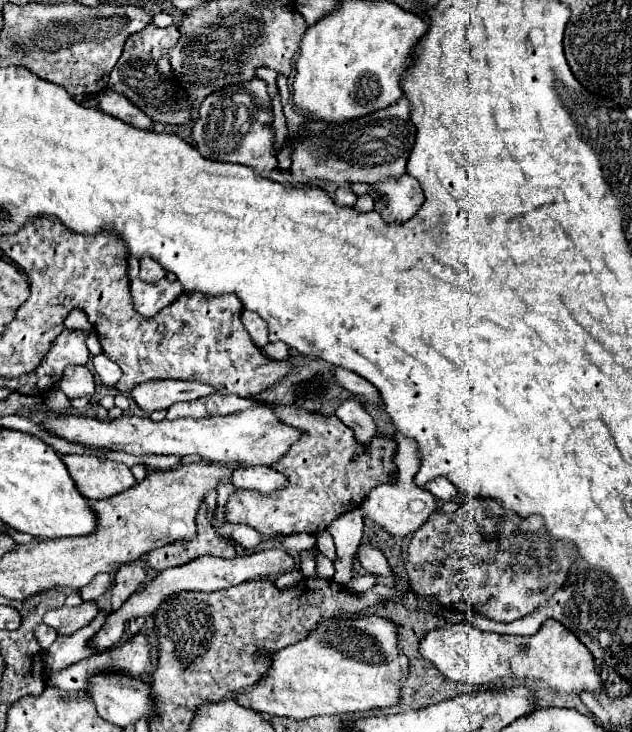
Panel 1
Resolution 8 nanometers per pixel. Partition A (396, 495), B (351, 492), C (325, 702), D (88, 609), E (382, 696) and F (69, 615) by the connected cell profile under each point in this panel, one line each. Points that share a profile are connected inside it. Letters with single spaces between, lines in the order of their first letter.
A
B
C E
D F

